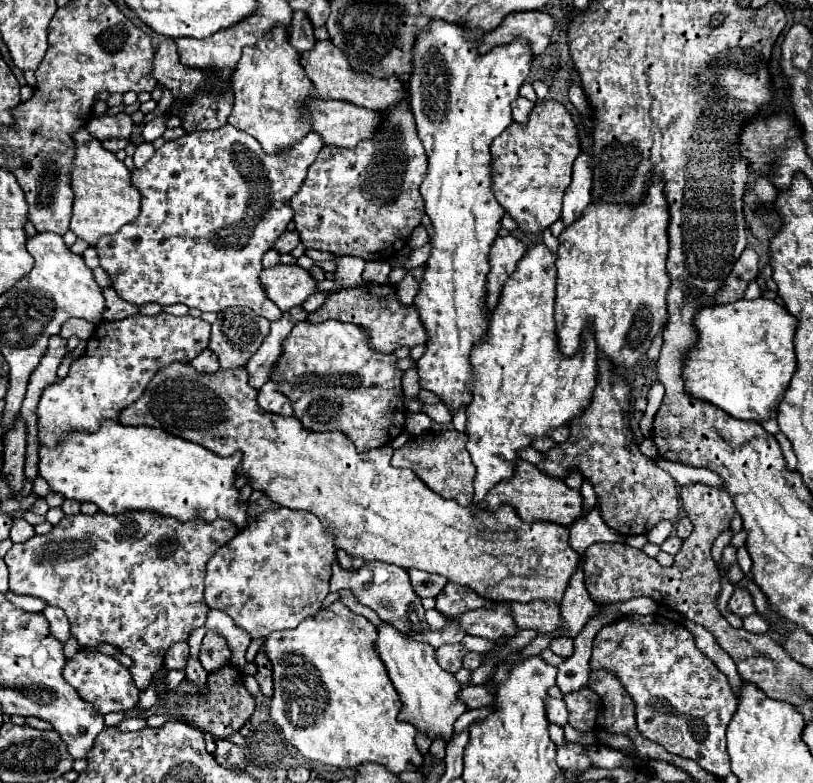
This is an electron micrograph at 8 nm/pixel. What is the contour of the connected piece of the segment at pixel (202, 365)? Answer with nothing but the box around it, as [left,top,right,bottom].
[190,348,220,372]

